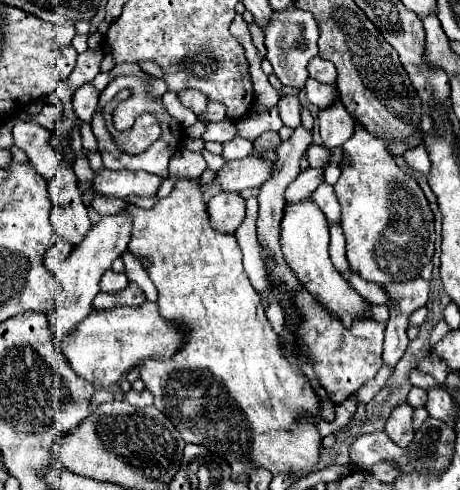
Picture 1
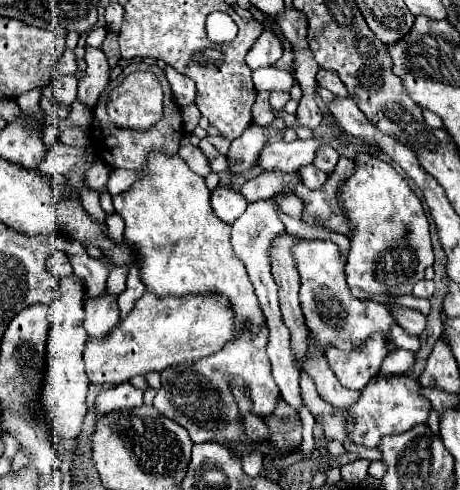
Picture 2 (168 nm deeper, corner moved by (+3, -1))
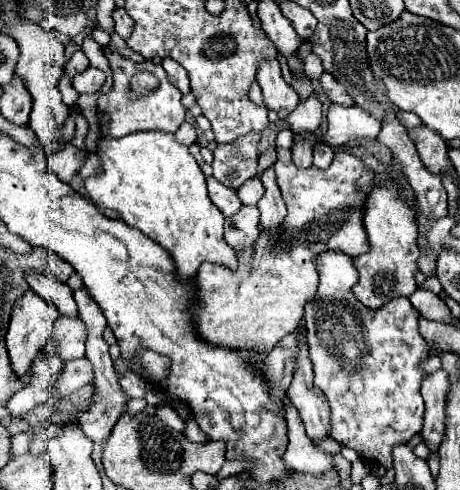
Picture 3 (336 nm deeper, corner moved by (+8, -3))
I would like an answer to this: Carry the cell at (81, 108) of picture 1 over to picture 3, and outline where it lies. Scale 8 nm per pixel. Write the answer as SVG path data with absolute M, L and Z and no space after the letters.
M88 66L84 72L80 72L78 76L74 76L72 80L72 86L80 92L80 94L94 94L102 88L104 84L104 72L94 68L94 66Z

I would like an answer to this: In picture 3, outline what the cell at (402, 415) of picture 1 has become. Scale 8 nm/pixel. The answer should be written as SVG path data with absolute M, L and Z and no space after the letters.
M340 250L322 252L316 258L316 270L320 274L320 284L316 296L306 304L304 324L310 346L310 360L314 366L314 384L324 392L324 396L330 402L328 436L342 446L354 448L364 460L372 460L390 468L392 446L404 444L414 434L418 434L424 418L424 400L420 396L420 382L424 378L424 372L418 366L428 356L430 346L418 332L420 314L416 312L408 298L392 298L378 310L366 308L364 304L356 302L356 298L352 298L350 288L356 284L358 272L354 268L352 258Z

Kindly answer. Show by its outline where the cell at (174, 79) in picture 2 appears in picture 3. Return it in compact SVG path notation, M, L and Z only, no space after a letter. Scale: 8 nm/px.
M172 58L162 60L162 66L164 66L164 70L168 72L168 80L170 80L182 94L188 94L188 92L190 92L190 82L188 82L186 70L184 70L178 62L174 62Z

